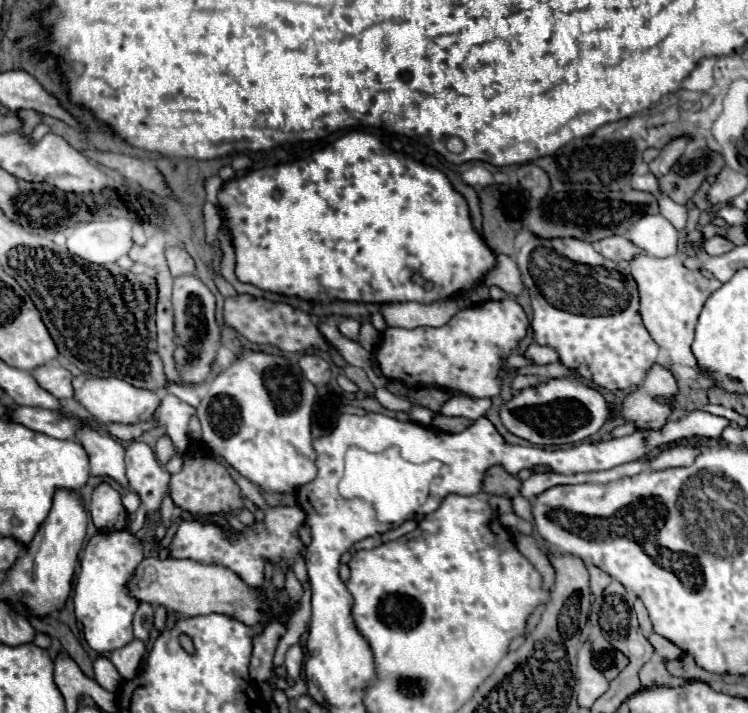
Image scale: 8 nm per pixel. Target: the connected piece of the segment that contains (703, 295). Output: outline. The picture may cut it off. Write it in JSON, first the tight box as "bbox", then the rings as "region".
{"bbox":[630,256,722,374],"region":[[[636,256],[630,262],[630,272],[638,284],[640,292],[640,314],[644,320],[646,330],[654,338],[654,342],[664,348],[674,364],[690,366],[698,374],[708,374],[706,368],[702,368],[690,346],[692,346],[692,334],[696,326],[696,318],[708,300],[708,296],[718,290],[722,284],[716,278],[706,278],[700,274],[700,270],[688,270],[682,266],[682,258],[670,256],[670,258],[652,258],[652,256]]]}

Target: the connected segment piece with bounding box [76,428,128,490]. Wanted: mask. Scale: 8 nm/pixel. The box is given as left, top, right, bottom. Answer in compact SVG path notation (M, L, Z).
M80 428L76 432L76 440L84 446L90 458L90 474L98 478L110 478L122 488L128 490L126 480L126 464L124 464L124 448L118 440L108 434Z

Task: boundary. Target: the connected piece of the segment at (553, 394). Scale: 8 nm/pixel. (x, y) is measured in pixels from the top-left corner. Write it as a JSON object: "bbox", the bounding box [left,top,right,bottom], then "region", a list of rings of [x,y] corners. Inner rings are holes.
{"bbox":[500,378,606,446],"region":[[[560,378],[538,388],[520,390],[500,408],[500,418],[508,432],[534,446],[564,446],[596,436],[606,420],[606,410],[604,396],[596,388],[590,388],[578,378]]]}

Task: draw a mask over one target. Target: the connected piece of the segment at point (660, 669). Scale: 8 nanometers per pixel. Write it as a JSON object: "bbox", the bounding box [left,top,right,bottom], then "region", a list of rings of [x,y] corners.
{"bbox":[640,658,688,686],"region":[[[652,658],[650,662],[646,662],[640,670],[640,682],[642,686],[680,686],[680,684],[686,684],[688,680],[686,678],[678,678],[678,676],[672,676],[664,662],[658,660],[658,658]]]}

